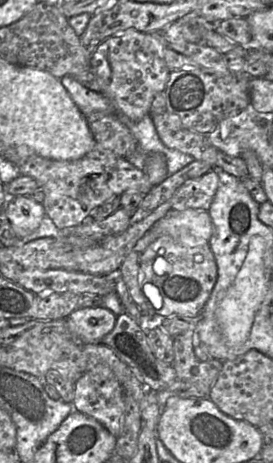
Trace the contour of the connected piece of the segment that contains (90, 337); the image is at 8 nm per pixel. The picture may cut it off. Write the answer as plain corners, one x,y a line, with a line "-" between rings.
78,308
66,319
69,332
81,345
100,344
105,335
110,333
117,316
110,310
101,308

